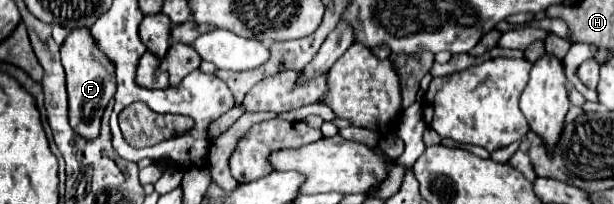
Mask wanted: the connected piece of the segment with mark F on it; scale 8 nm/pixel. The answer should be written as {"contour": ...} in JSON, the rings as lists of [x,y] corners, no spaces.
{"contour":[[[71,29],[67,39],[61,45],[61,63],[65,67],[67,73],[67,93],[69,93],[69,123],[71,127],[83,135],[85,139],[93,139],[99,133],[99,125],[101,125],[101,115],[107,107],[107,103],[113,99],[115,95],[115,69],[111,69],[111,61],[107,61],[107,57],[103,57],[103,51],[99,49],[99,45],[95,45],[91,41],[91,33],[89,29]]]}

